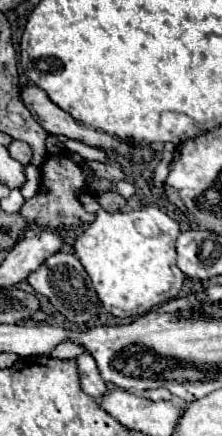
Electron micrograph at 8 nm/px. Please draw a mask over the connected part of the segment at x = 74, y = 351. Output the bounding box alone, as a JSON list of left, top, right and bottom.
[50,342,84,360]

